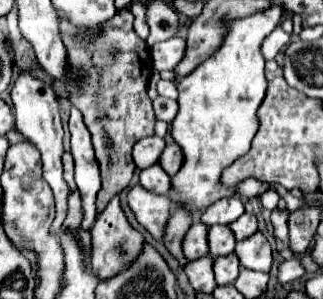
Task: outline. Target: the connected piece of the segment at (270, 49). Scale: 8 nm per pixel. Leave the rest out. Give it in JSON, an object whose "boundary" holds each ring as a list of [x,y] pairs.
{"boundary":[[[277,26],[275,30],[273,30],[273,34],[271,36],[267,36],[267,42],[263,44],[263,56],[267,58],[267,60],[273,60],[279,52],[283,52],[285,50],[285,46],[289,46],[291,44],[291,34],[287,34],[281,26]]]}

